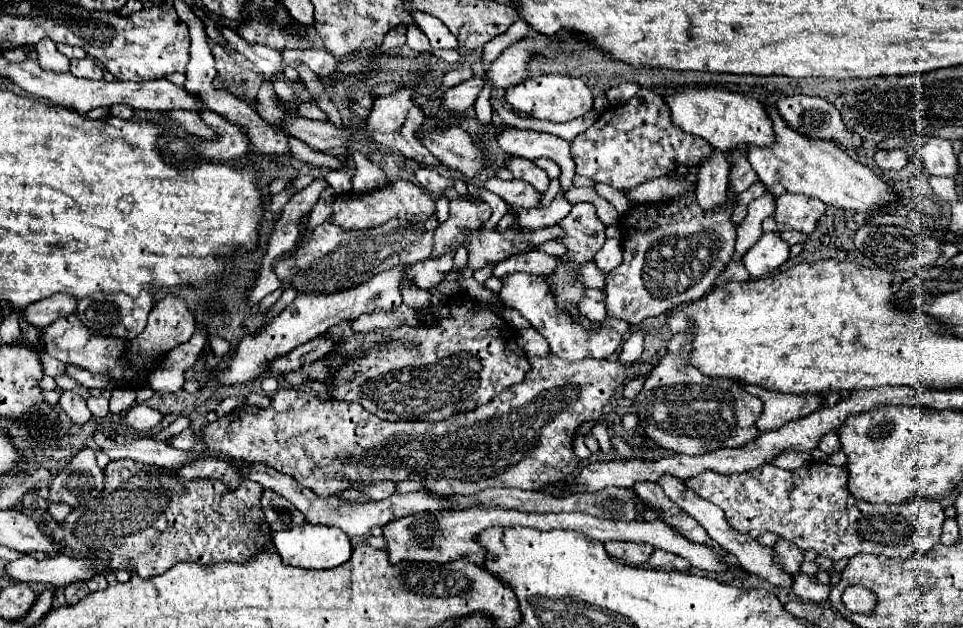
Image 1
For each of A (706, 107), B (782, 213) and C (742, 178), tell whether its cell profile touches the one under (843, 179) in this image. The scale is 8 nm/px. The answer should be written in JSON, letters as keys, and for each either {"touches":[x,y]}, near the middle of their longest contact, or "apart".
{"A":{"touches":[772,129]},"B":{"touches":[804,194]},"C":{"touches":[750,164]}}

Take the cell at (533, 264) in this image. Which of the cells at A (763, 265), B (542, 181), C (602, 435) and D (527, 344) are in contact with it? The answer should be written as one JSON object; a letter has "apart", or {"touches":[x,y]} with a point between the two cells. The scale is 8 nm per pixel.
{"A":"apart","B":"apart","C":"apart","D":"apart"}

